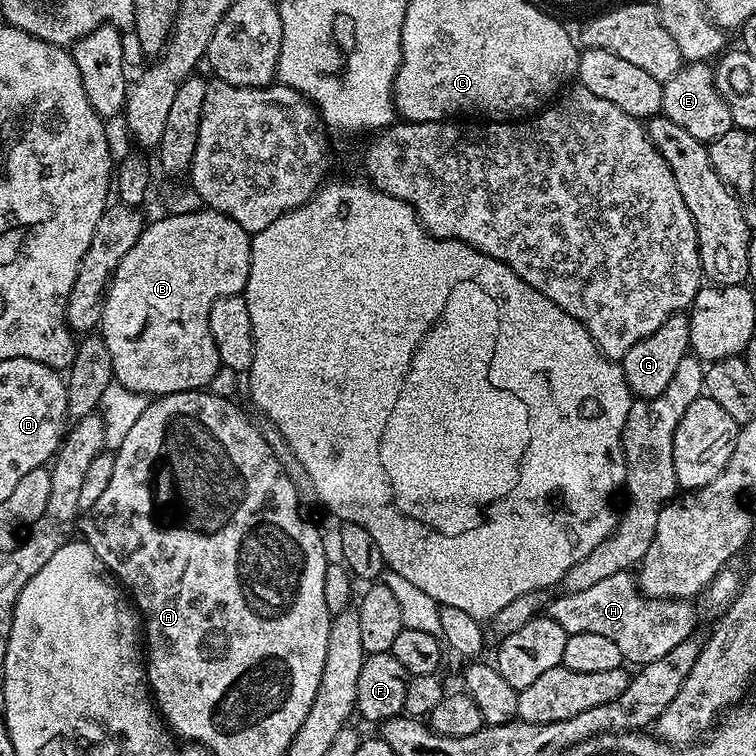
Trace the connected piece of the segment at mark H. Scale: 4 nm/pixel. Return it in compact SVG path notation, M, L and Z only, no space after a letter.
M631 571L610 574L602 582L595 586L589 586L586 590L560 594L557 600L549 599L546 604L546 615L562 630L566 630L568 635L574 634L602 634L610 638L610 642L618 645L618 650L622 650L625 661L630 665L643 666L654 662L656 658L662 658L662 654L670 654L678 642L682 642L687 636L693 635L696 624L696 612L687 600L660 600L658 597L646 596L640 591L637 577Z

